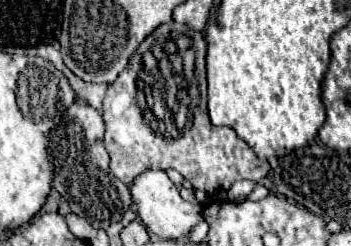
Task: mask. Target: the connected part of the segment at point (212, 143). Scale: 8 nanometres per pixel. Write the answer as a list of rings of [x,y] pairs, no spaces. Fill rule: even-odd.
[[[169,21],[169,23],[163,23],[159,25],[141,45],[139,49],[135,51],[133,59],[129,61],[127,69],[123,69],[119,73],[119,77],[109,85],[107,93],[105,93],[105,99],[103,99],[103,119],[105,119],[105,125],[107,125],[107,131],[105,131],[105,145],[107,145],[107,151],[109,151],[109,157],[111,157],[111,175],[117,177],[119,181],[131,185],[131,181],[139,175],[139,173],[145,173],[149,169],[175,169],[179,171],[187,181],[193,183],[193,187],[197,191],[205,191],[205,193],[215,193],[215,191],[221,191],[221,189],[229,189],[235,181],[241,181],[241,179],[251,179],[251,181],[261,181],[267,173],[269,173],[269,163],[259,159],[251,147],[241,139],[237,137],[237,133],[229,127],[215,127],[211,125],[209,121],[209,115],[207,115],[207,81],[205,81],[205,39],[201,33],[197,33],[195,29],[187,27],[187,25],[181,25],[181,23],[175,23],[175,21]]]

